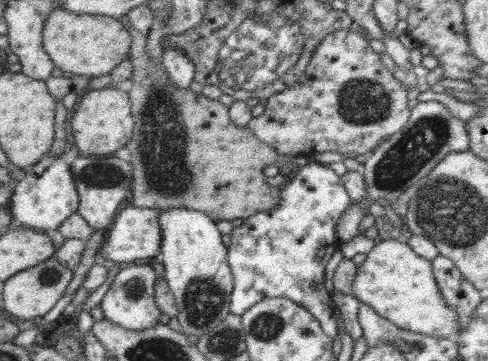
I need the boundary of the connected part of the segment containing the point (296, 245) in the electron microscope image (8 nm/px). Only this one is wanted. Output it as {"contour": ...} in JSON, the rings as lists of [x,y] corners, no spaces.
{"contour":[[[310,160],[280,187],[280,204],[272,210],[254,213],[243,219],[243,224],[231,232],[231,244],[227,248],[228,263],[233,276],[230,295],[230,313],[242,316],[248,308],[268,297],[286,297],[308,309],[321,324],[324,334],[334,339],[338,336],[338,324],[332,317],[332,296],[324,285],[326,264],[340,247],[336,224],[350,205],[350,195],[340,179],[326,163]]]}

